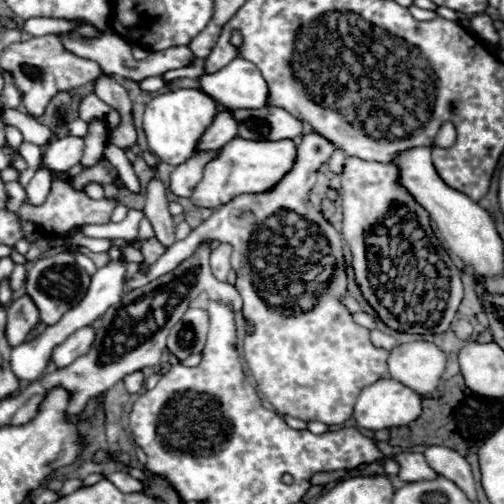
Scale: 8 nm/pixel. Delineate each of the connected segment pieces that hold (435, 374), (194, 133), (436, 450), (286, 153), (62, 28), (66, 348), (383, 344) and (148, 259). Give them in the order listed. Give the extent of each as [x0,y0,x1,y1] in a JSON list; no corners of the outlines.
[[387,340,447,396],[143,90,217,166],[423,446,475,500],[191,138,297,208],[23,18,77,36],[51,326,95,368],[371,330,397,350],[139,238,167,268]]

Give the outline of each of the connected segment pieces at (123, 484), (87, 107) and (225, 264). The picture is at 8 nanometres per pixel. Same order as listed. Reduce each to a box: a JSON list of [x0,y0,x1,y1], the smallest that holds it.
[[105,472,141,492],[79,94,113,122],[211,244,231,282]]

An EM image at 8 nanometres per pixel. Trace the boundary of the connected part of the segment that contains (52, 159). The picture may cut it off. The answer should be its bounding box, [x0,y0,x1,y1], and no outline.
[41,136,83,172]

